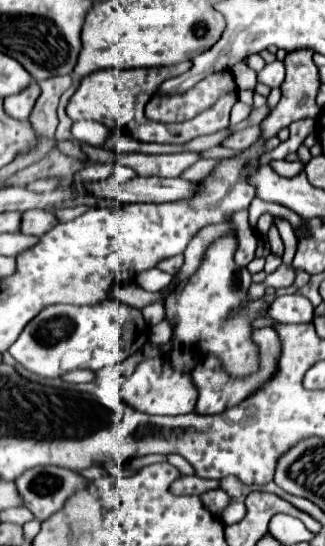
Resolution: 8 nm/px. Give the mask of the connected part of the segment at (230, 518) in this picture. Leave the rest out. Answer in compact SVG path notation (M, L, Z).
M232 501L221 513L222 521L227 524L234 524L241 521L246 515L246 507L243 502Z

